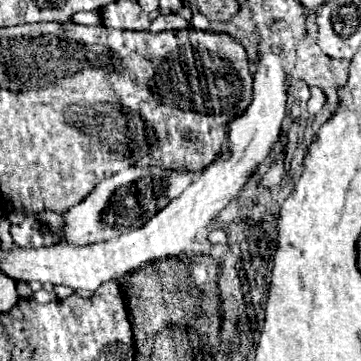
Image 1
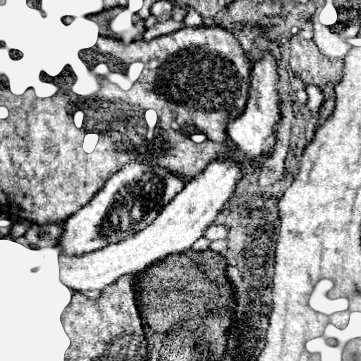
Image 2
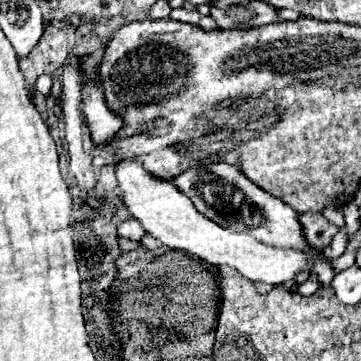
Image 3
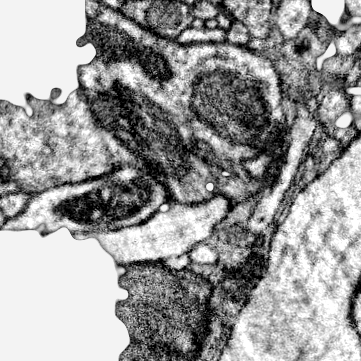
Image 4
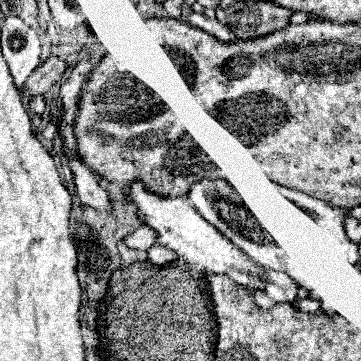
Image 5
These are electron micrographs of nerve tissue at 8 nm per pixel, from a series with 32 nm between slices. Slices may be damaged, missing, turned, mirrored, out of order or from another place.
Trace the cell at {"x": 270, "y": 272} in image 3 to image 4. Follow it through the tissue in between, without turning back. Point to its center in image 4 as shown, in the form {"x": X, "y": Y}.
{"x": 174, "y": 232}

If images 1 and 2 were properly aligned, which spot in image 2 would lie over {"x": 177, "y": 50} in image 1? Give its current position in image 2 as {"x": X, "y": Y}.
{"x": 173, "y": 51}

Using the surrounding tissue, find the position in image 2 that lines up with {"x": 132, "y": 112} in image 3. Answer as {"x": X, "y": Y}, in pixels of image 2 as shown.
{"x": 220, "y": 117}

